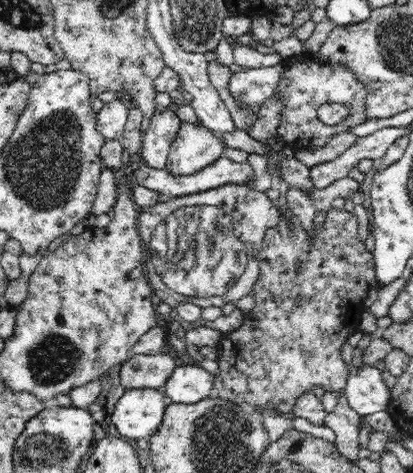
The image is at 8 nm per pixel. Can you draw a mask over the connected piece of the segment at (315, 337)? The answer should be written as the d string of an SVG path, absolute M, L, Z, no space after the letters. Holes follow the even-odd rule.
M331 208L326 214L327 221L323 227L316 226L317 237L312 243L300 228L299 220L289 210L286 218L281 216L278 226L266 230L257 256L261 277L252 290L257 304L252 312L244 314L244 325L235 332L225 334L217 348L221 373L215 376L212 396L238 404L260 405L274 415L277 414L275 406L285 415L295 400L316 384L325 391L344 390L349 369L340 352L346 340L360 330L361 316L365 310L363 299L378 282L373 253L366 251L366 247L358 241L358 221L354 212L348 212L346 208ZM298 262L302 262L303 267L296 275Z

